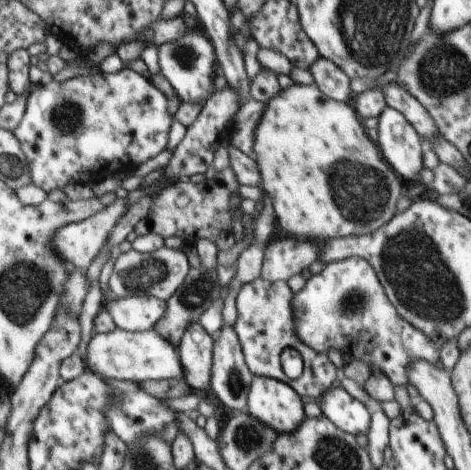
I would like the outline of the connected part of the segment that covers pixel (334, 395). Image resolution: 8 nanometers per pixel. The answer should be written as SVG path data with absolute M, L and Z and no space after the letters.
M342 387L328 388L321 397L320 409L342 431L355 435L367 433L371 415L364 403L350 396Z

